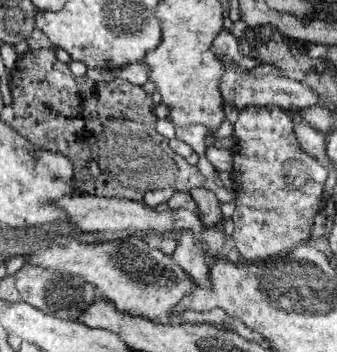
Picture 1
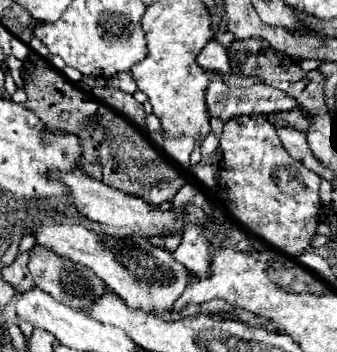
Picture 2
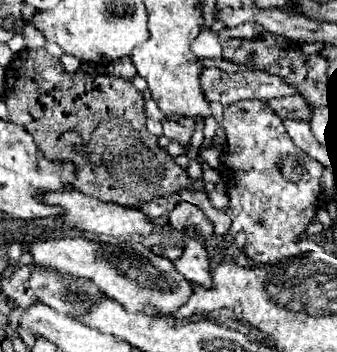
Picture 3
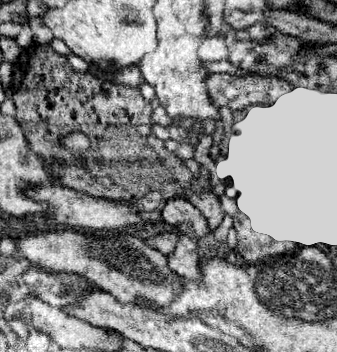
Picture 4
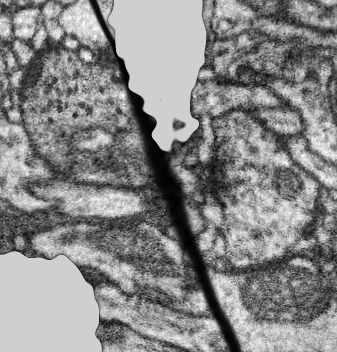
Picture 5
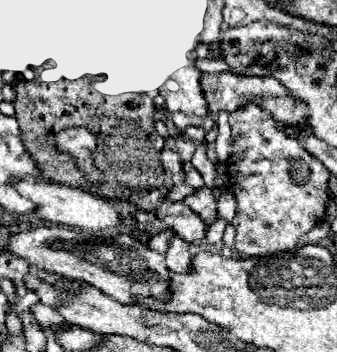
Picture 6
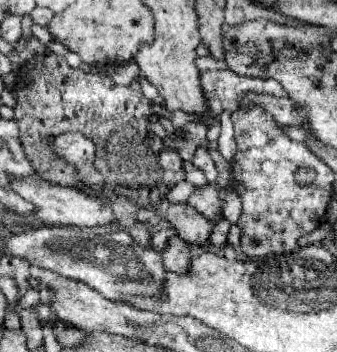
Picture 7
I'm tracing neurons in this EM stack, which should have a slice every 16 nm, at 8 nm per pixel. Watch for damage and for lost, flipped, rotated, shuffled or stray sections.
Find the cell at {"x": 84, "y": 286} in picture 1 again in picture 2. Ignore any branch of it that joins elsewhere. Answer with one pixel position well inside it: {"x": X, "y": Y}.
{"x": 70, "y": 287}

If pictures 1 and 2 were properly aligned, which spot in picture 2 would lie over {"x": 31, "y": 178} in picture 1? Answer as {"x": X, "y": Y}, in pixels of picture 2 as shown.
{"x": 41, "y": 149}

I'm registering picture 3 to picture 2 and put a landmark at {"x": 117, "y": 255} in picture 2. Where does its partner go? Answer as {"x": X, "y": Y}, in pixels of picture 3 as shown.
{"x": 117, "y": 262}

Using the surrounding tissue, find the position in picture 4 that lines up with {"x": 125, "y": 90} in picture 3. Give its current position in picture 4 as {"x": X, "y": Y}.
{"x": 133, "y": 97}

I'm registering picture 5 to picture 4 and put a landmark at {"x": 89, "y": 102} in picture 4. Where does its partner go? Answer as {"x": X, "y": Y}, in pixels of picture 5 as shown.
{"x": 105, "y": 95}

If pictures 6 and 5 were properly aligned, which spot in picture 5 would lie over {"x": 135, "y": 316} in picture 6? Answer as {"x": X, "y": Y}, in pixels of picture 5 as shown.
{"x": 134, "y": 304}

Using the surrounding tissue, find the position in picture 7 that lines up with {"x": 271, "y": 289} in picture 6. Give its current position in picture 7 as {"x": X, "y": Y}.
{"x": 273, "y": 292}

